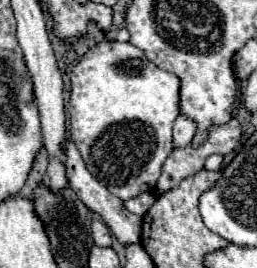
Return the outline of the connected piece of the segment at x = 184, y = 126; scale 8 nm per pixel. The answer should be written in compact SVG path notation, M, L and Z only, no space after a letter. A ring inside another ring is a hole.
M178 115L178 119L174 121L174 127L172 127L172 133L174 133L174 139L172 139L174 149L178 149L182 145L190 145L190 141L196 133L196 123L184 115Z

